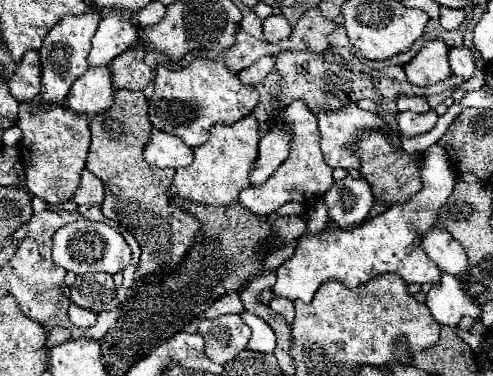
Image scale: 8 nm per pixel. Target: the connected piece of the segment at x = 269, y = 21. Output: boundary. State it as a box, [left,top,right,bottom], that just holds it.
[263,14,291,42]

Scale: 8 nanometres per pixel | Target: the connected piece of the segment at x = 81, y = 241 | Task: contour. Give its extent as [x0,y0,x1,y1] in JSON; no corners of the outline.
[51,218,131,274]

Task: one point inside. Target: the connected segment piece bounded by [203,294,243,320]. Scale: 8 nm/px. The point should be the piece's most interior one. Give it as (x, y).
(230, 302)

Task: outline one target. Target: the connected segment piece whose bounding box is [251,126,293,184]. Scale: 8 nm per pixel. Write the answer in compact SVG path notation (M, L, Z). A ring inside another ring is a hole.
M287 126L271 128L259 142L257 164L251 172L251 184L263 184L289 156L293 132Z

